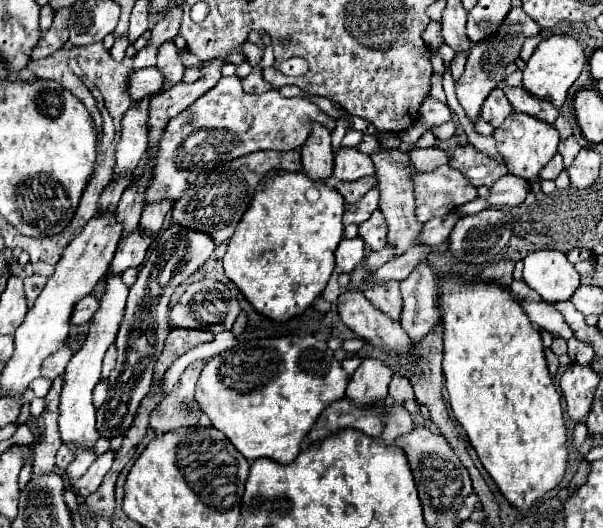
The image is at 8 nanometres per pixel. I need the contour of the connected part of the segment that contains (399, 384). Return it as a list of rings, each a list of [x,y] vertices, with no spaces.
[[[397,373],[393,375],[393,379],[391,379],[391,383],[389,383],[389,395],[391,395],[397,403],[403,403],[405,399],[413,399],[413,397],[415,397],[409,379],[399,377]]]

